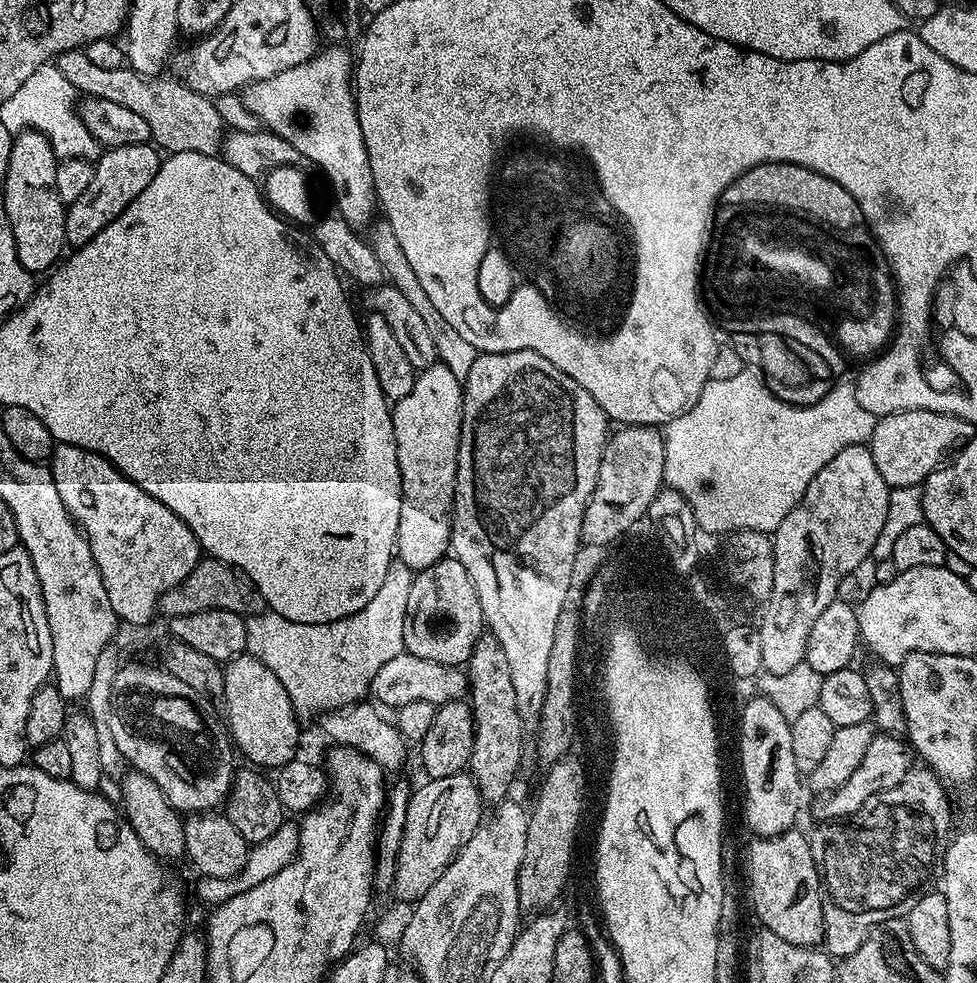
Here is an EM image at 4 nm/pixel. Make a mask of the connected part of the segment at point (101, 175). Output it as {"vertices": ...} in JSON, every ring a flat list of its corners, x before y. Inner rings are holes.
{"vertices":[[151,143,118,146,107,149,103,155,95,161,90,187,75,202,67,205,64,239,69,245,79,246,90,242,98,230,110,226,110,222,114,222,114,218,118,218,118,214,122,214,122,210,126,210,126,206,130,206,130,202,134,202,134,198,138,198,146,186,150,186,154,174,158,174,162,159,161,153]]}

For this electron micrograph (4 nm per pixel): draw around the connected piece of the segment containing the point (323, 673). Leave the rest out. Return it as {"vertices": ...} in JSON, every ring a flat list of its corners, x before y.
{"vertices":[[398,558,393,559,378,594,374,594,374,598,370,598,370,602,366,602,362,610,346,618,338,618,334,622,303,624,290,622,290,618,282,618,271,610,255,613,244,621,247,655,258,658,262,666,274,670,274,678,282,682,286,694,290,695,297,717,301,719,306,720,314,715,317,717,331,710,355,704,369,695,374,674,378,674,378,670,386,662,390,662,390,658,398,658,398,654,404,651,406,602,410,602,413,575,413,569,406,567]]}

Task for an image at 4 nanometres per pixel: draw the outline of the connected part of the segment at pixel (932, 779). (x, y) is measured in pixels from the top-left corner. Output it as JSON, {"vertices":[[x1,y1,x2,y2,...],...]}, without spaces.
{"vertices":[[913,770,898,786,882,790,882,794,874,794,874,798,866,798,859,810,847,819,820,822,810,832,822,894,823,947,833,958,854,954,876,925,907,917,908,912,914,910,914,902,933,891,941,879,944,855,954,831,952,804,948,801,949,789,944,781,931,770,923,771]]}

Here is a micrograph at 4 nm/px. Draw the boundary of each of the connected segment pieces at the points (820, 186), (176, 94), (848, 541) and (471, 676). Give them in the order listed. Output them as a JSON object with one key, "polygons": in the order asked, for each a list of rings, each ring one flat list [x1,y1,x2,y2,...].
{"polygons":[[[762,163,752,167,736,178,723,194,725,205,772,201,776,204,787,204,788,207,799,209,803,213,820,216,833,225,855,225,863,219,861,208,848,190,843,189,833,179,794,163]],[[81,49,61,53,57,57,56,67,79,93,115,102,145,118,150,126,153,143,159,149,170,154,196,152,207,156,217,155,221,151,226,125,215,101,198,91,190,90,183,81,170,80,167,76,138,75,127,66,118,70,101,69]],[[868,444,846,446,846,450,842,450,842,454,834,454,834,458,830,458,830,462,826,462,826,466,822,470,818,470,818,474,814,474,810,486,806,486,806,494,802,494,802,498,796,503,794,510,790,510,790,514,786,514,786,518,782,518,782,522,777,526,772,536,772,545,774,546,774,586,770,590,767,600,763,601,764,613,761,614,760,621,758,621,760,637,762,638,763,671,767,675,786,674,788,670,804,662,806,638,810,638,810,630,814,626,814,621,818,619,818,614,822,614,822,610,826,610,826,606,830,606,830,602,836,599,838,582,842,582,842,578,846,574,857,571,861,567,859,564,871,554,872,547,878,542,881,543,882,526,885,525,886,521,889,491,888,483,882,478,882,474,878,474,878,466,874,466,874,454,871,447]],[[481,636,467,662,466,671,466,696,470,701,474,726,470,775,476,781,481,800,499,802,509,795,508,787,520,768,520,759,524,756,526,725,518,714,518,698,514,698,514,682,510,682,510,666,506,666,506,654,502,654,502,646,493,636]]]}

